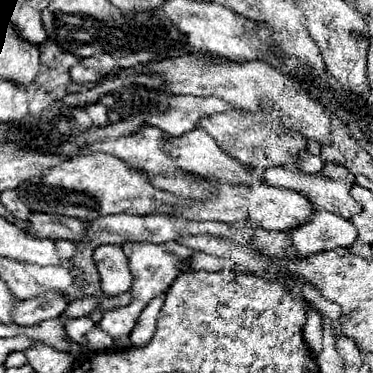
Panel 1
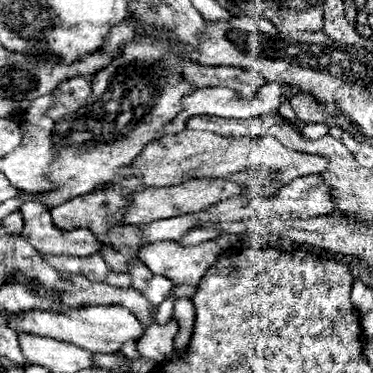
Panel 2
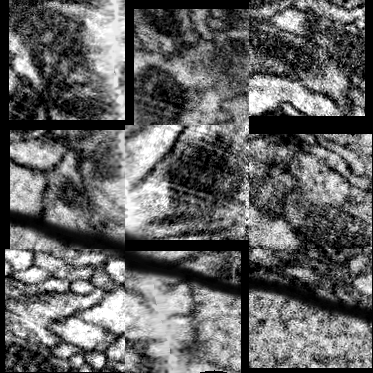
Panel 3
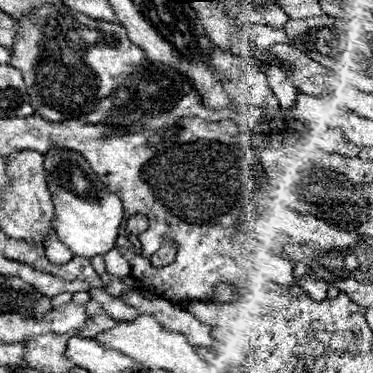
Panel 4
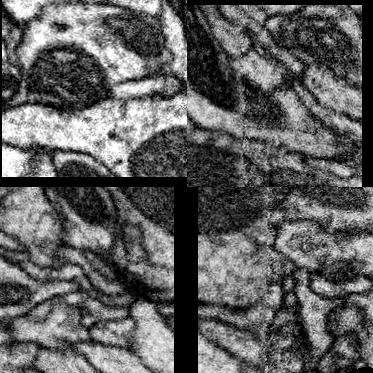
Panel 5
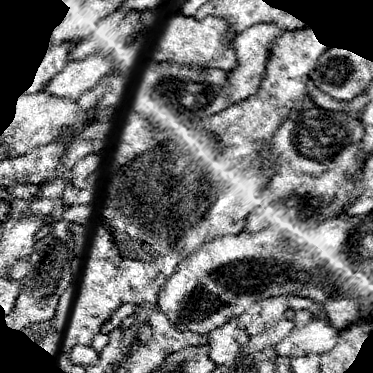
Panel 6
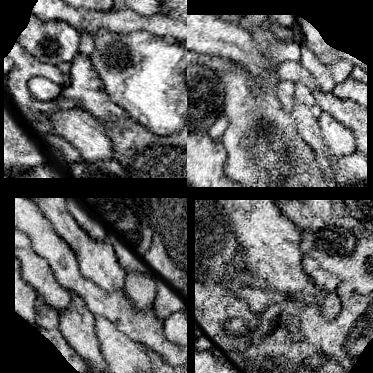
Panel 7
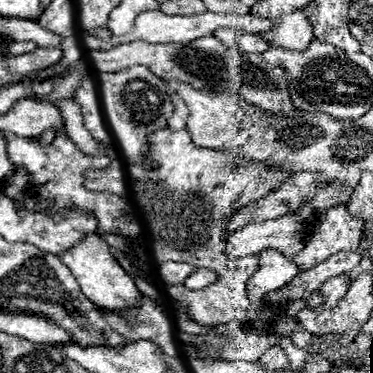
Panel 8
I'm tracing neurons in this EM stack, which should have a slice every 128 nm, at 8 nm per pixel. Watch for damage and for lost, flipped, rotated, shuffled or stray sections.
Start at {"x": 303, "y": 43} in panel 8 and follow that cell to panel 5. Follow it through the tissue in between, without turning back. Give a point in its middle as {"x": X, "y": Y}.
{"x": 259, "y": 72}

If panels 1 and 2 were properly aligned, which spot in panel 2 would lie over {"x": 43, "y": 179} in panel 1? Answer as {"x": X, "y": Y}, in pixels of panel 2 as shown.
{"x": 50, "y": 205}

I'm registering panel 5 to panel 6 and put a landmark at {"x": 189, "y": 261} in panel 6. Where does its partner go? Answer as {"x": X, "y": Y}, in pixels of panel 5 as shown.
{"x": 235, "y": 140}

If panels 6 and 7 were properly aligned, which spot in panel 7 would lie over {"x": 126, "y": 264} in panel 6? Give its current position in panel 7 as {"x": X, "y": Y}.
{"x": 262, "y": 261}

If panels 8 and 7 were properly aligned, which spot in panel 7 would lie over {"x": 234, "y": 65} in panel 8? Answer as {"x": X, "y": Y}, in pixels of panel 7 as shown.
{"x": 290, "y": 119}

